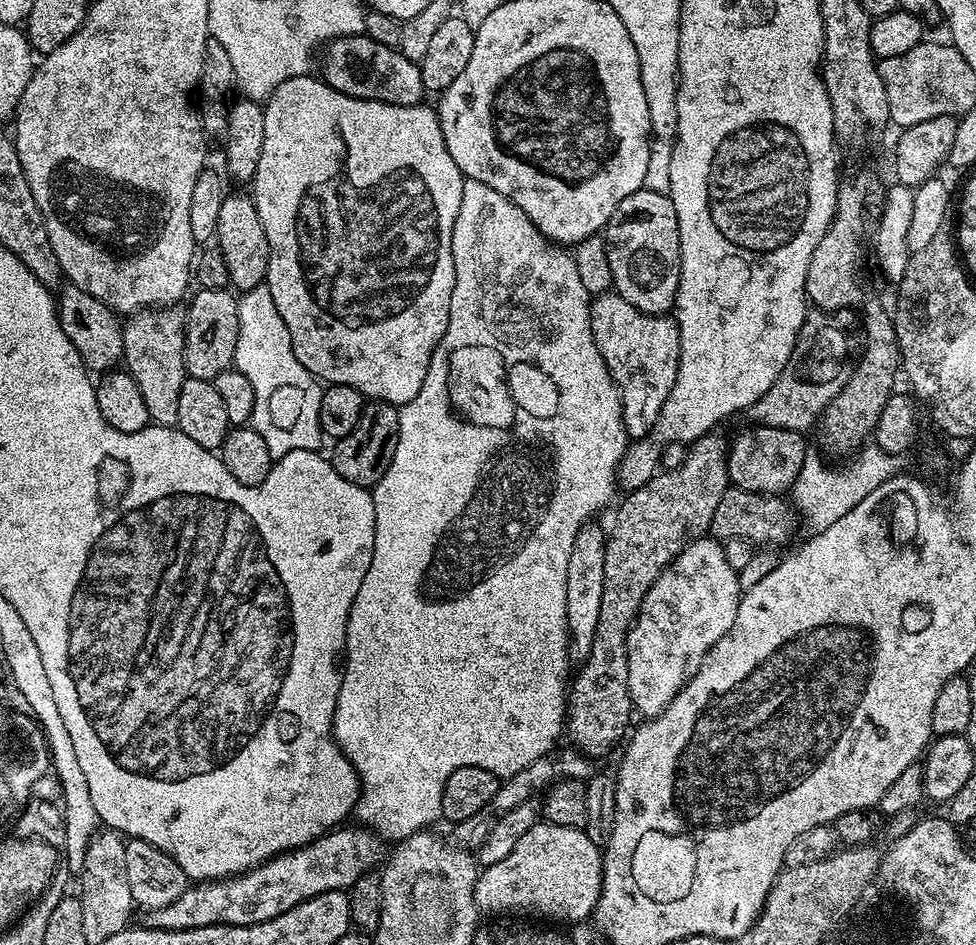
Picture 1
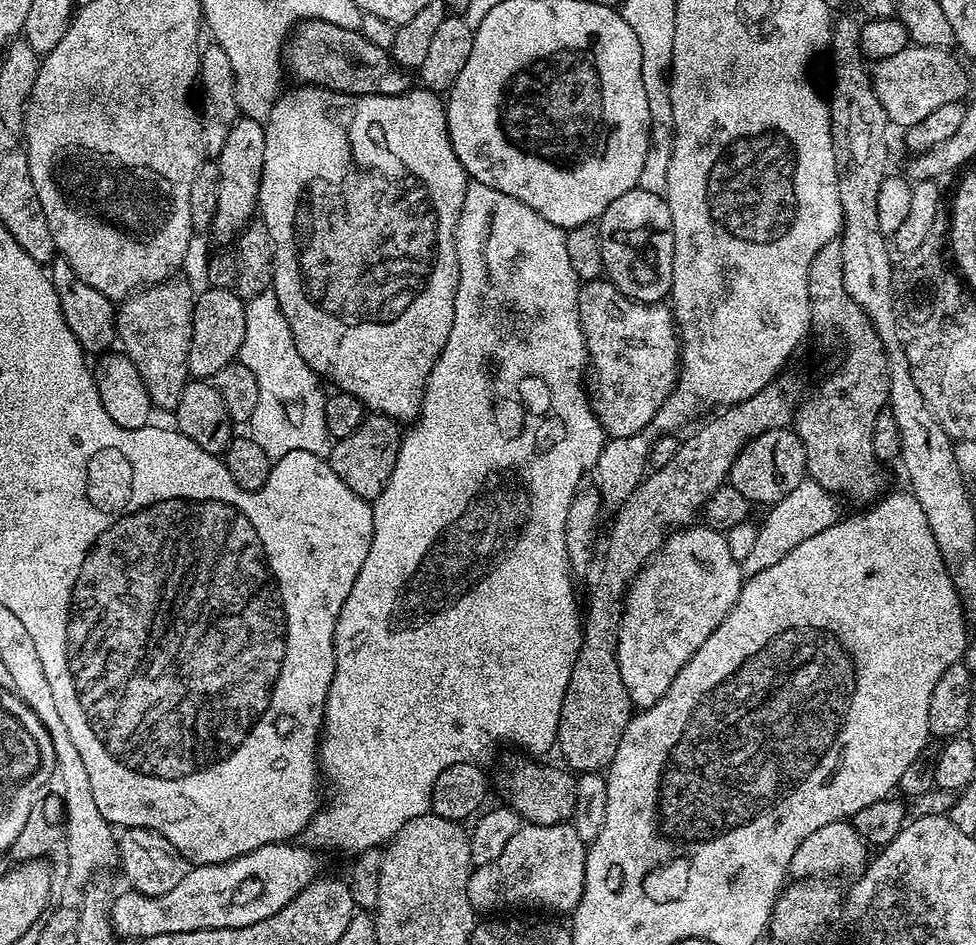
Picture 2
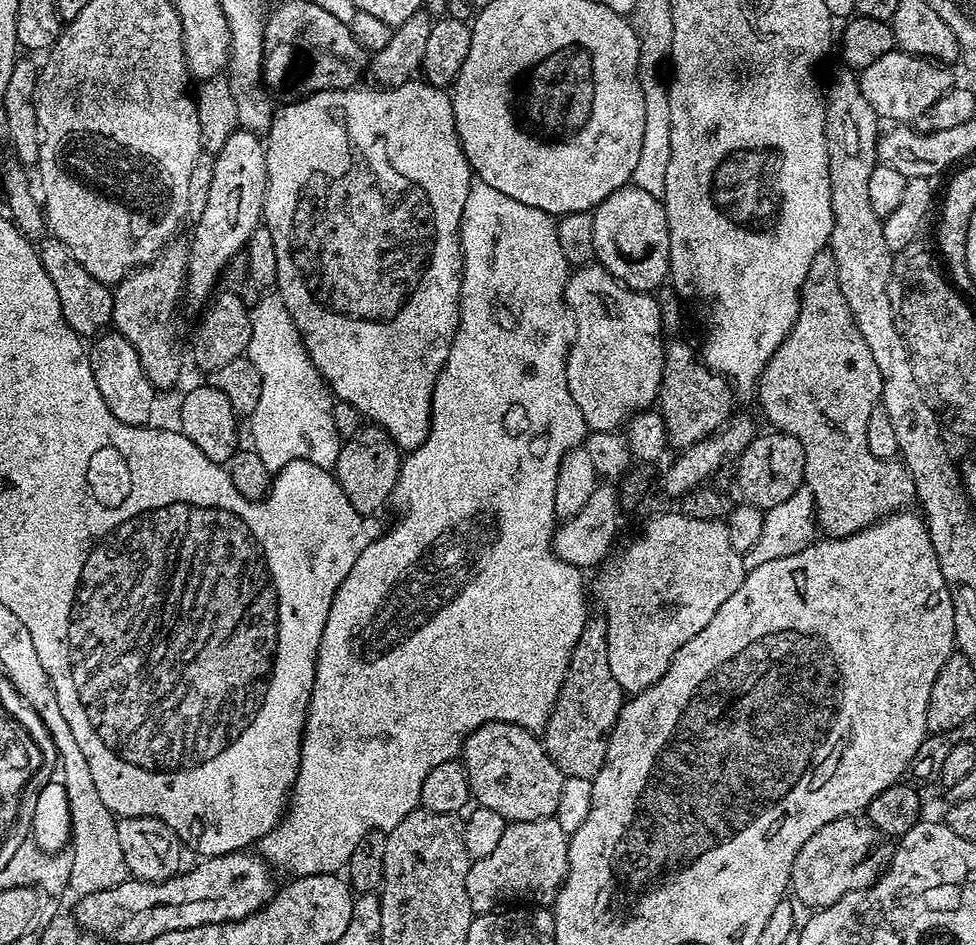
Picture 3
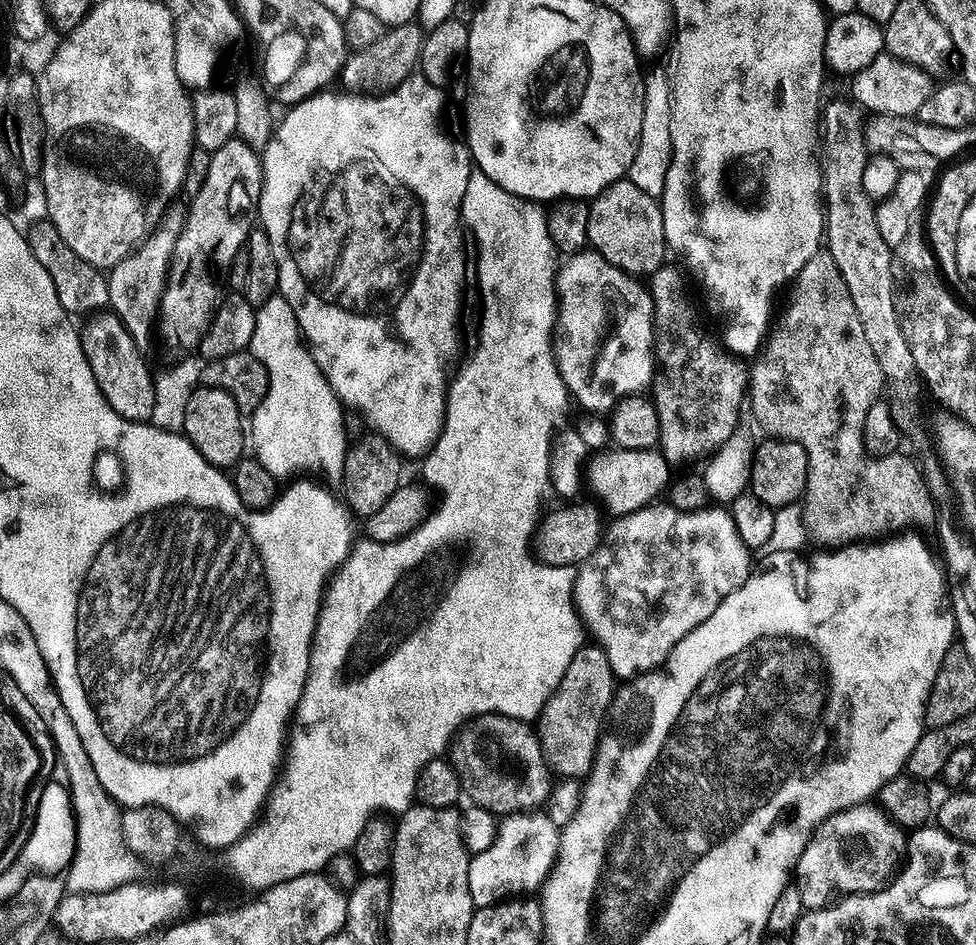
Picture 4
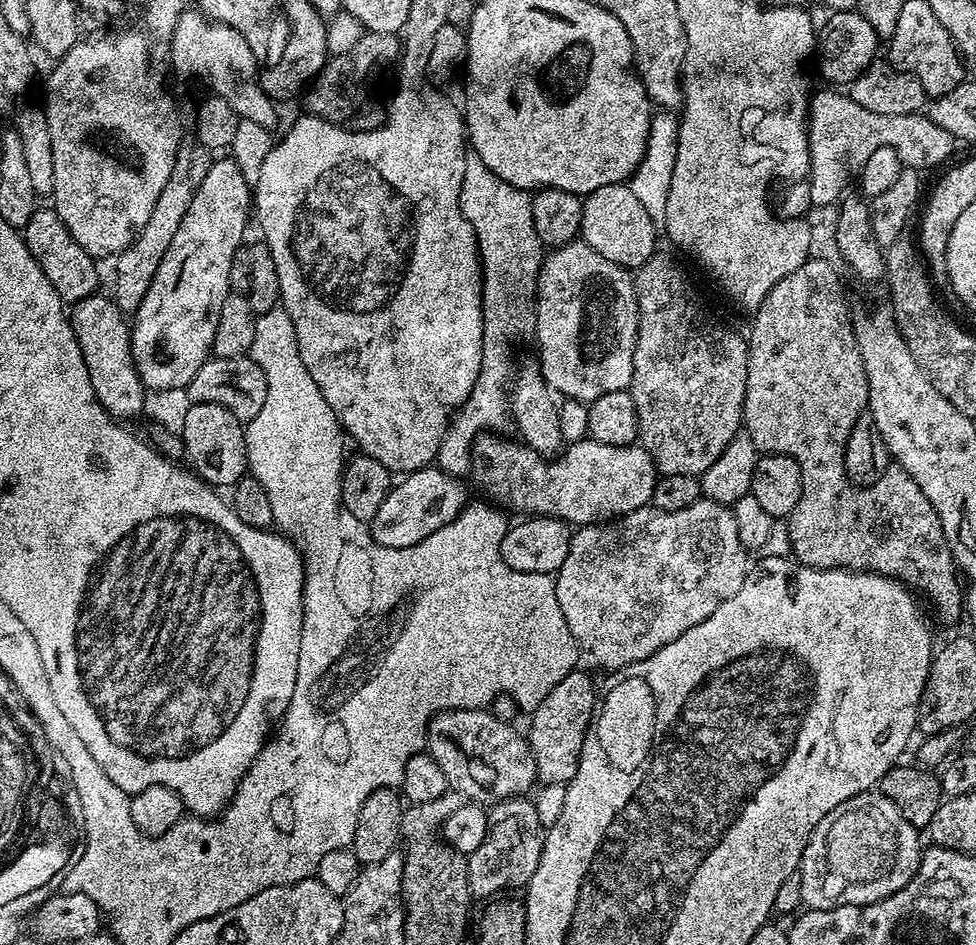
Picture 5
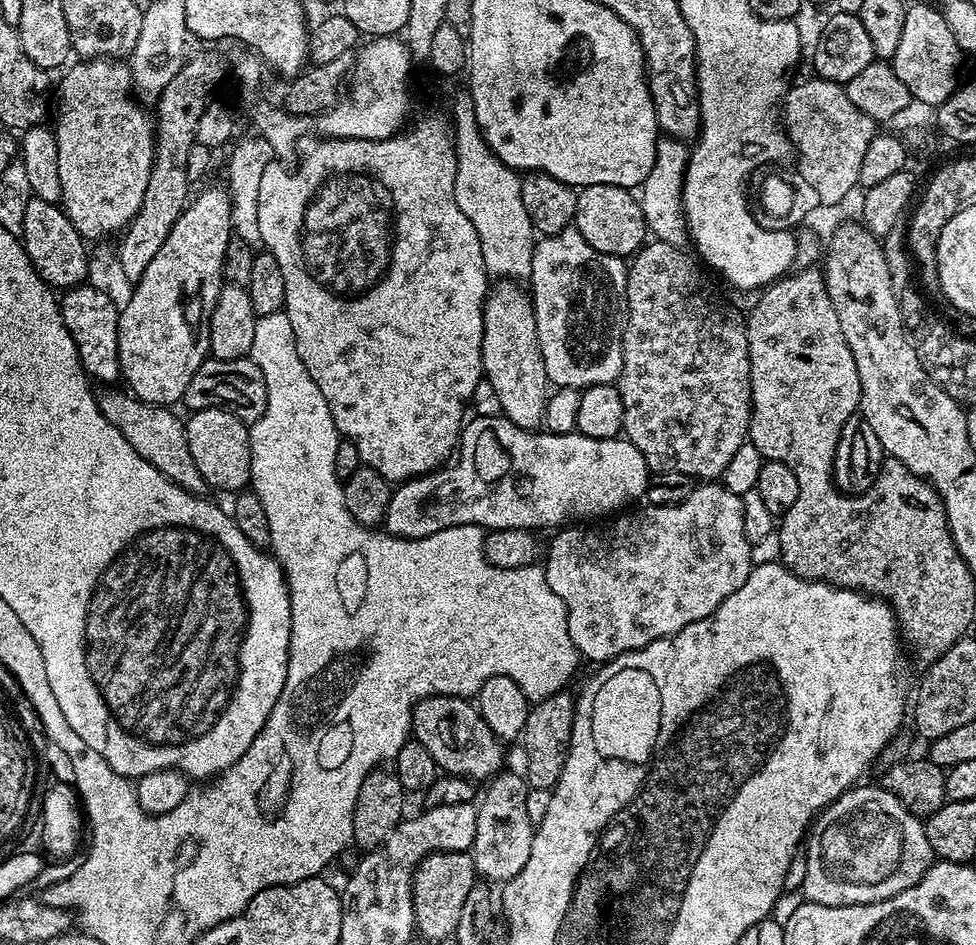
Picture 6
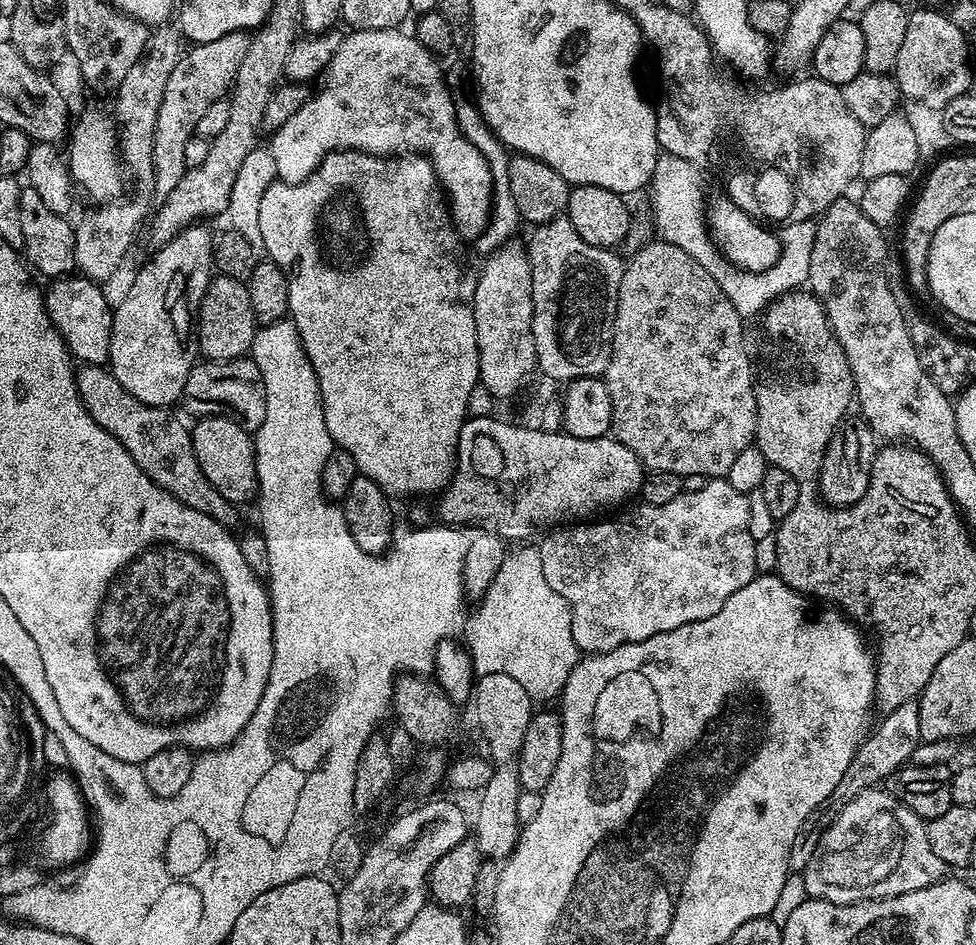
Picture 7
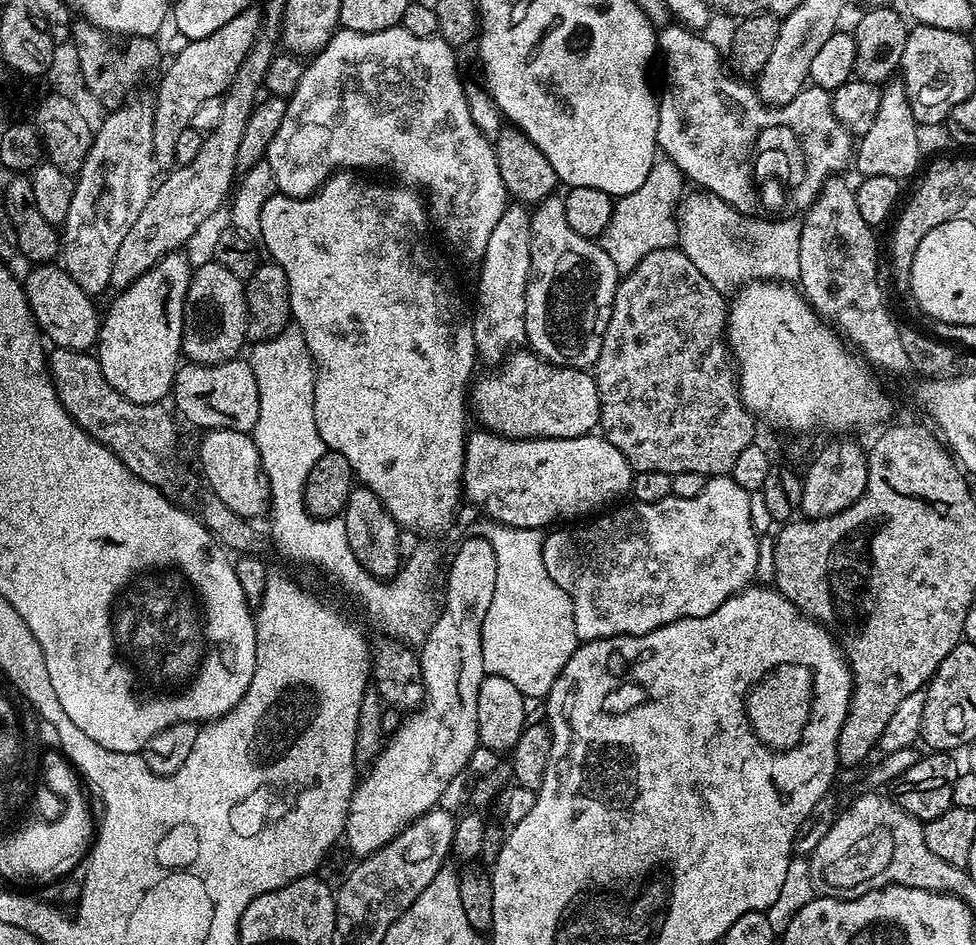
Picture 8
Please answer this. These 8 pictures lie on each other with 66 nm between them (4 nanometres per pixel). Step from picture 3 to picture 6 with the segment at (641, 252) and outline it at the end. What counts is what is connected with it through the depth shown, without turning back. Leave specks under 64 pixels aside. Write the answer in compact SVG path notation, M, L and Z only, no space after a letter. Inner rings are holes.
M592 184L577 191L574 226L594 250L621 258L635 256L650 236L639 199L629 189L609 184Z

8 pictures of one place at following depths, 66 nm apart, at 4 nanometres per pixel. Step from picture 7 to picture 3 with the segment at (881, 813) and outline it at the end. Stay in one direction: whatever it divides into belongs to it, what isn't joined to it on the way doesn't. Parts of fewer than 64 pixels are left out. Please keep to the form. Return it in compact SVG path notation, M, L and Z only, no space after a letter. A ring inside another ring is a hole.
M844 816L822 826L822 830L798 850L798 858L794 858L790 888L795 899L808 910L819 910L846 894L871 888L888 867L894 851L884 836L887 835L881 829L856 816Z

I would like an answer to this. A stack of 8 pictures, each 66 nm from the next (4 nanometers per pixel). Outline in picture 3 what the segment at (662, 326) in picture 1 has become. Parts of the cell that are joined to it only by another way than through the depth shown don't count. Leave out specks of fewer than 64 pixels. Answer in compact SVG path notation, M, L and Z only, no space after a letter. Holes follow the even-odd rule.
M589 262L577 267L569 275L564 283L564 302L567 311L570 313L571 323L574 325L574 335L571 337L568 346L568 361L566 362L566 382L570 386L570 394L582 414L585 425L593 431L616 432L617 429L627 421L628 417L649 407L648 404L657 399L660 394L660 383L664 377L664 346L666 343L665 333L662 331L660 323L660 301L655 295L646 292L633 292L627 284L622 284L616 280L599 262Z

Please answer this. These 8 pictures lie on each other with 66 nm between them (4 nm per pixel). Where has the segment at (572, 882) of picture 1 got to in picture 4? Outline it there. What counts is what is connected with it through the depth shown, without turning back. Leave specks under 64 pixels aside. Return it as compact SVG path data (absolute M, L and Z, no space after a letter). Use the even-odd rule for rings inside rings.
M540 810L511 812L496 827L494 842L485 851L475 853L468 863L467 878L473 907L485 908L497 901L532 894L543 885L560 845L560 829Z

